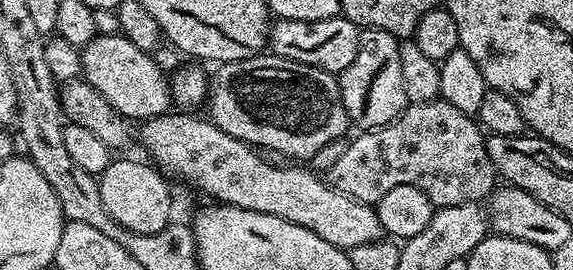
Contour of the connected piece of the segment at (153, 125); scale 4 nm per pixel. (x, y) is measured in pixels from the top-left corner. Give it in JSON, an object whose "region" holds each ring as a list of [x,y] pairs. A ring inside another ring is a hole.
{"region":[[[166,113],[146,119],[140,124],[141,143],[148,158],[166,176],[174,180],[182,179],[193,187],[198,187],[205,195],[210,195],[210,200],[221,205],[238,207],[239,209],[251,209],[255,213],[271,213],[271,217],[283,217],[283,221],[291,221],[291,225],[303,225],[303,229],[311,229],[315,237],[323,237],[331,245],[348,252],[353,247],[367,245],[371,241],[382,238],[383,232],[379,225],[376,206],[355,201],[355,197],[347,197],[347,193],[339,193],[339,189],[329,186],[324,178],[321,179],[313,171],[308,171],[305,165],[289,165],[293,167],[280,167],[277,163],[268,163],[256,147],[250,147],[248,143],[231,137],[231,133],[223,133],[208,118],[197,116],[197,113]]]}

